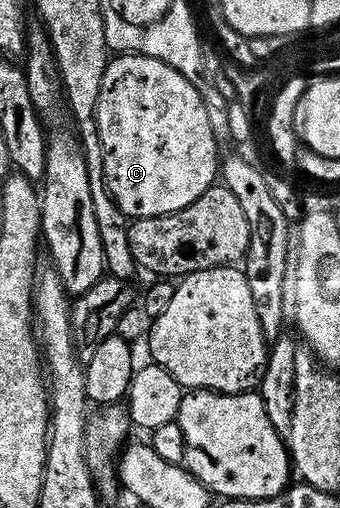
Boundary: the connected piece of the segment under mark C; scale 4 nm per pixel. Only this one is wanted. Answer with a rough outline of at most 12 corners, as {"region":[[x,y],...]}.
{"region":[[134,52],[95,117],[126,218],[181,211],[221,149],[192,83]]}

